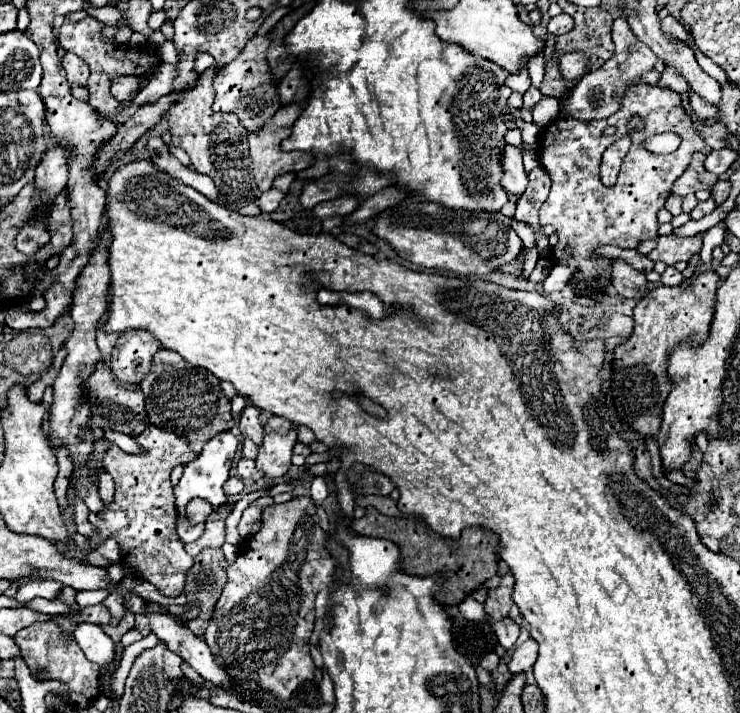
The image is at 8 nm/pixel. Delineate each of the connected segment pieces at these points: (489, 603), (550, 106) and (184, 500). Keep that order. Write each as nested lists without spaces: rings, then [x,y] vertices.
[[[508,572],[500,578],[498,588],[488,590],[488,598],[484,602],[484,610],[490,618],[502,620],[508,616],[512,608],[512,588],[514,588],[514,576]]]
[[[544,96],[532,108],[536,126],[548,126],[550,122],[554,122],[558,118],[558,114],[560,114],[560,102],[558,102],[558,98],[550,98],[550,96]]]
[[[222,432],[218,434],[216,438],[212,438],[210,442],[204,444],[204,450],[202,454],[184,466],[184,476],[182,480],[178,482],[178,486],[174,486],[174,494],[176,494],[176,508],[178,508],[178,514],[184,516],[184,510],[186,510],[186,504],[192,500],[192,498],[204,498],[208,500],[214,508],[226,504],[226,494],[222,490],[222,484],[228,480],[230,476],[230,468],[232,468],[232,462],[234,462],[234,456],[236,456],[236,450],[238,450],[238,438],[232,434],[232,432]]]

